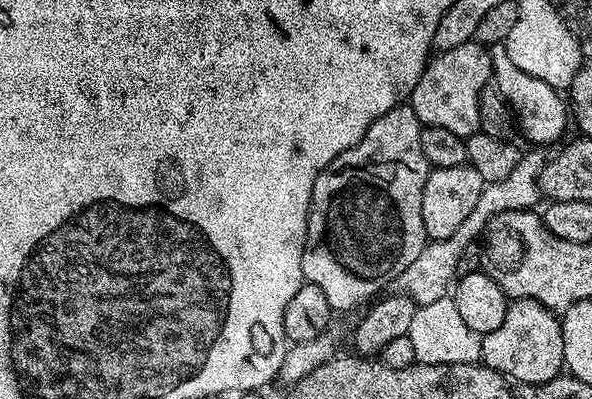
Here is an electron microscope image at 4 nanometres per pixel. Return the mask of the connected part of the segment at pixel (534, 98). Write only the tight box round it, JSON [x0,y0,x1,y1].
[491,44,570,148]

